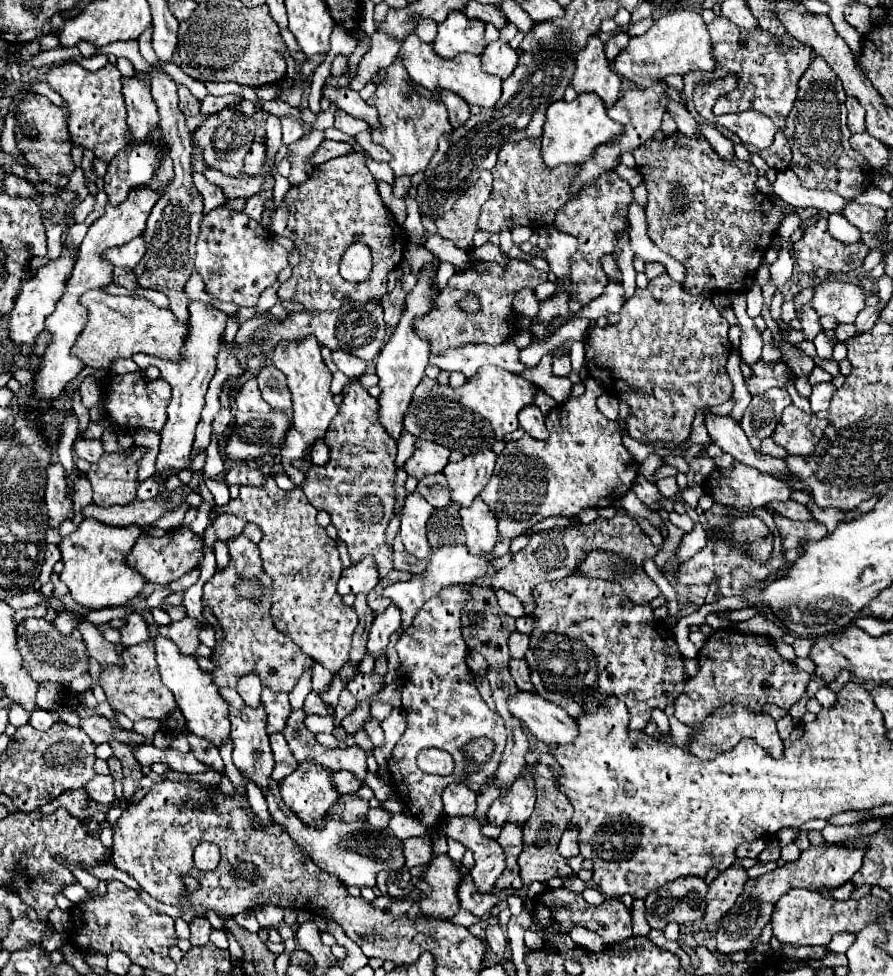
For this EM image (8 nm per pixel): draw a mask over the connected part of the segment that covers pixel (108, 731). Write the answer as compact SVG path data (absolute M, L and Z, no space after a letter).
M103 717L81 719L81 729L91 737L91 741L95 745L111 743L111 741L119 741L119 743L125 743L125 745L143 745L145 743L143 735L139 735L135 731L125 731L123 727L115 727Z

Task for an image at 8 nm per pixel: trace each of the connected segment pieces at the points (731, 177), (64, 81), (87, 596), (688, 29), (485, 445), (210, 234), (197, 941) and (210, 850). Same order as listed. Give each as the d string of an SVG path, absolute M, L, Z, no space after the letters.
M673 133L663 141L647 141L633 151L633 157L649 191L649 201L645 205L647 235L663 253L685 265L687 291L691 291L691 295L747 293L787 211L785 207L775 205L769 195L757 193L757 169L749 161L737 157L721 159L705 137L691 139L679 133Z
M67 61L47 71L47 83L63 97L67 105L67 129L75 147L91 149L95 157L109 163L123 147L131 143L127 111L121 93L121 73L115 65L105 65L103 69L89 73L81 65Z
M83 519L77 531L61 541L59 549L65 569L59 577L69 587L75 603L87 609L105 609L127 605L141 595L147 581L125 563L125 555L139 535L139 527L107 527L95 519Z
M677 9L657 19L655 25L641 37L631 37L629 45L613 61L615 73L635 83L639 89L647 89L667 75L687 75L691 71L713 71L715 59L711 55L711 39L707 35L705 21L695 11Z
M485 365L461 387L439 385L435 379L423 377L419 387L415 387L409 413L405 417L405 429L417 437L463 455L481 453L491 449L493 443L501 441L503 435L515 431L517 413L533 403L535 385L531 381L519 379L515 373L503 371L501 367Z
M227 205L215 207L203 215L195 245L195 267L203 277L205 291L217 301L231 301L243 307L255 307L263 289L275 283L281 269L287 267L287 251L243 211Z
M207 919L191 921L191 945L207 945L211 933L211 923Z
M201 843L194 850L193 860L197 869L211 871L211 869L217 867L220 857L220 849L217 845L213 845L213 843Z

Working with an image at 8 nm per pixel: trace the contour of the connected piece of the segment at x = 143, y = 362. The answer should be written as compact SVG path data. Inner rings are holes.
M189 303L189 313L191 313L191 317L189 317L191 329L189 329L189 337L183 347L183 355L185 355L183 359L172 361L142 353L131 357L141 371L151 365L157 367L161 371L161 379L165 379L173 387L173 397L167 407L169 419L161 431L161 445L159 445L159 455L157 455L155 481L159 483L159 493L165 493L163 485L167 483L171 473L179 473L179 471L187 469L189 455L191 455L191 449L195 443L195 427L199 423L201 409L205 405L205 393L207 393L211 377L215 375L215 355L219 349L219 337L223 335L225 321L227 321L227 313L223 313L217 307L207 305L207 303ZM167 469L171 469L171 473L165 473Z

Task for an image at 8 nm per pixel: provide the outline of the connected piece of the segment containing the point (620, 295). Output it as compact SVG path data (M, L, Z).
M609 283L605 287L605 291L593 299L589 305L585 305L583 309L583 315L591 321L599 319L601 315L607 315L607 313L615 313L617 309L621 309L621 305L625 303L625 291L623 291L623 285L619 283Z

